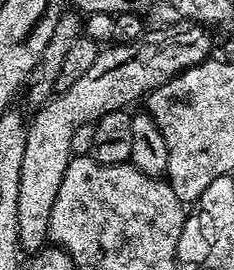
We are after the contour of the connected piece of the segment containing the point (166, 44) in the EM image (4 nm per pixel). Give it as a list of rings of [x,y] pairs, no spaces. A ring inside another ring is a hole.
[[[174,20],[171,26],[166,26],[163,30],[147,29],[135,42],[107,45],[99,49],[92,68],[88,68],[88,72],[84,72],[84,76],[80,76],[80,80],[76,80],[72,88],[57,91],[50,101],[33,111],[34,119],[32,117],[29,119],[26,128],[28,144],[24,144],[24,165],[20,167],[20,240],[22,242],[20,246],[23,251],[37,252],[47,245],[52,220],[52,204],[56,204],[56,192],[60,192],[64,172],[68,172],[68,164],[73,155],[72,136],[77,130],[89,127],[108,112],[130,108],[137,98],[145,99],[153,90],[168,84],[178,74],[207,61],[211,57],[210,34],[211,31],[201,26],[199,22]]]

